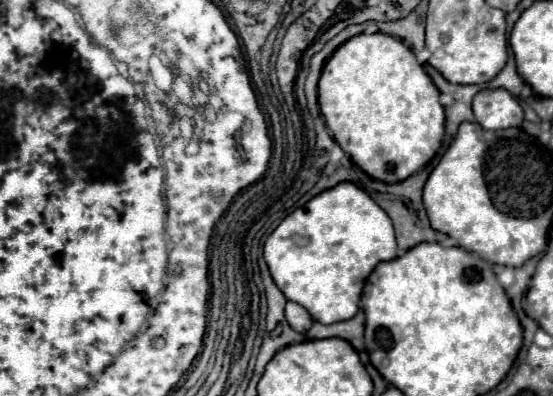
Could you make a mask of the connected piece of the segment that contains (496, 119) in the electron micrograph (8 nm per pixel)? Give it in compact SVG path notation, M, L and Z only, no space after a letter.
M484 89L472 101L472 113L486 131L520 127L524 111L506 89Z

